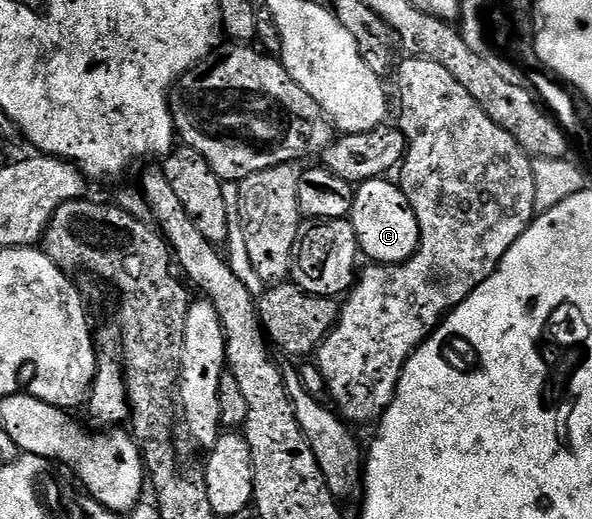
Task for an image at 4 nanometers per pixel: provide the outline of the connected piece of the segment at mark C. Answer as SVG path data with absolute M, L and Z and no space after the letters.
M390 179L377 181L364 181L354 191L354 202L350 208L349 221L356 231L359 250L370 256L371 262L379 265L398 265L401 261L407 261L417 251L420 243L420 223L416 219L416 211L408 203L401 184L390 182Z

